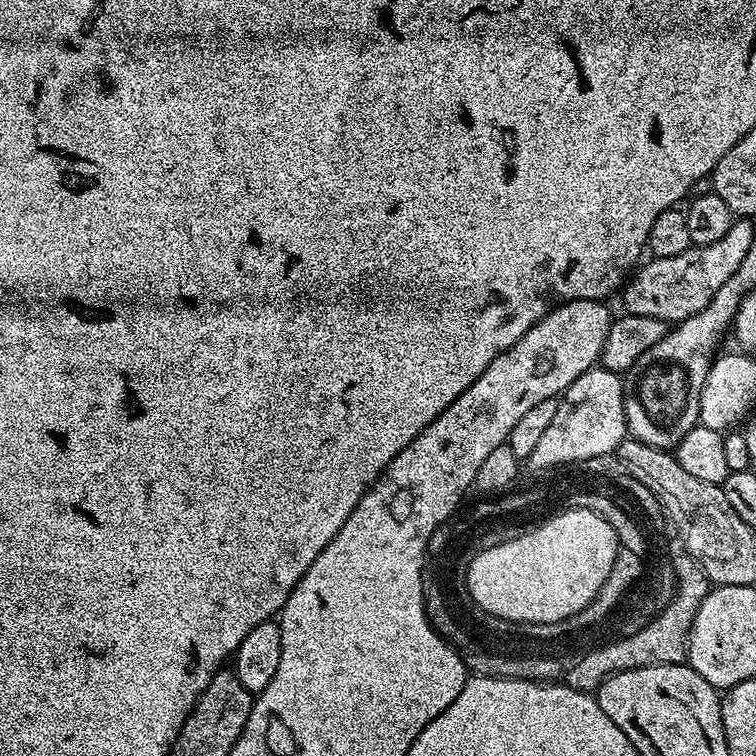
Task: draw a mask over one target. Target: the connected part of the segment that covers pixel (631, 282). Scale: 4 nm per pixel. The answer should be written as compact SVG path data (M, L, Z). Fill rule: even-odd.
M740 218L732 223L726 238L718 238L718 242L709 244L697 244L691 246L684 253L675 254L673 257L648 258L643 261L631 273L630 279L623 285L624 308L623 311L630 316L641 316L642 318L658 318L665 322L679 322L690 318L702 311L714 298L714 294L742 266L742 258L750 250L750 242L754 239L752 232L753 221L748 218Z

